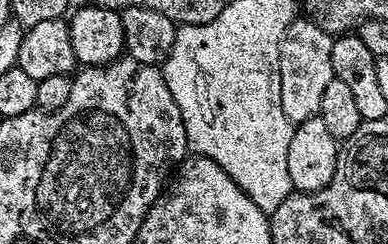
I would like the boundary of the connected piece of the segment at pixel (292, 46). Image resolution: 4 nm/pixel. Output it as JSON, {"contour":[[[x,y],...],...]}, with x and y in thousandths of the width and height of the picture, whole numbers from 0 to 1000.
{"contour":[[[781,66],[735,115],[719,184],[719,324],[724,328],[724,443],[755,508],[814,480],[827,426],[827,377],[838,377],[858,295],[858,156],[835,131],[809,82],[789,90]]]}

